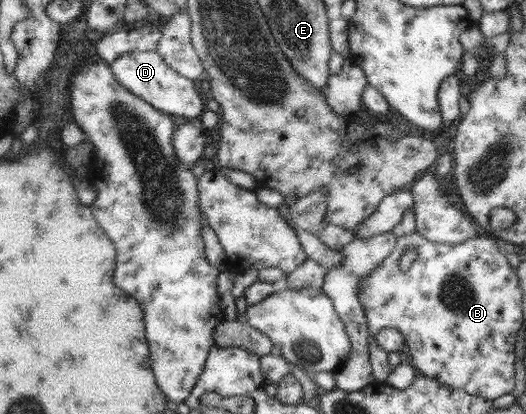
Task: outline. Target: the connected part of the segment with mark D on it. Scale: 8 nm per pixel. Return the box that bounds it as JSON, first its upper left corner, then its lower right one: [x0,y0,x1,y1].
[111,51,207,121]

